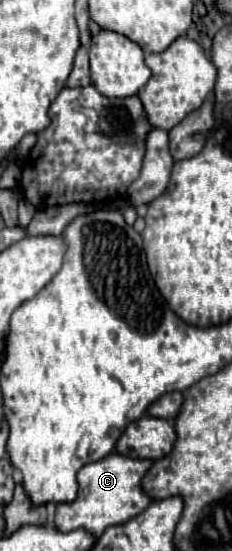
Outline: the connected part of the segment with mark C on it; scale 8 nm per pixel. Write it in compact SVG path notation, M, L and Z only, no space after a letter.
M111 453L103 457L101 461L85 465L77 473L79 481L79 495L73 503L61 503L57 505L55 523L61 531L73 531L85 527L93 535L101 535L109 525L121 525L129 521L131 517L145 511L151 503L151 497L143 491L141 479L149 471L151 461L149 459L131 459L119 453Z

